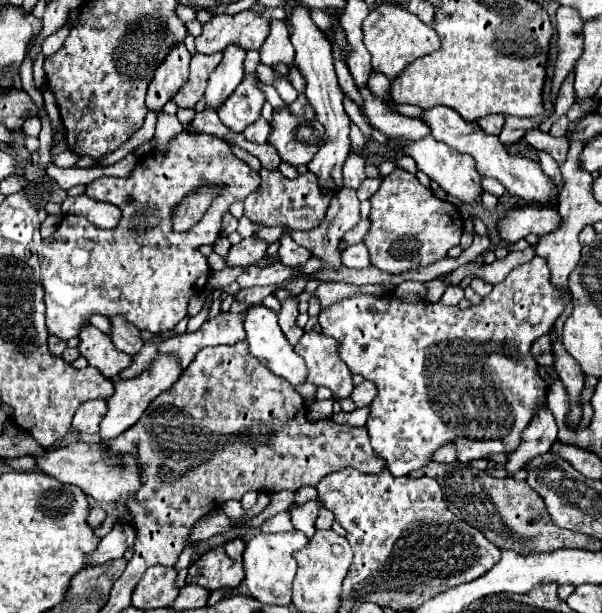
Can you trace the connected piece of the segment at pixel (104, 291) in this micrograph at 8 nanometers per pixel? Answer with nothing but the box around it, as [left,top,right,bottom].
[38,130,260,340]

